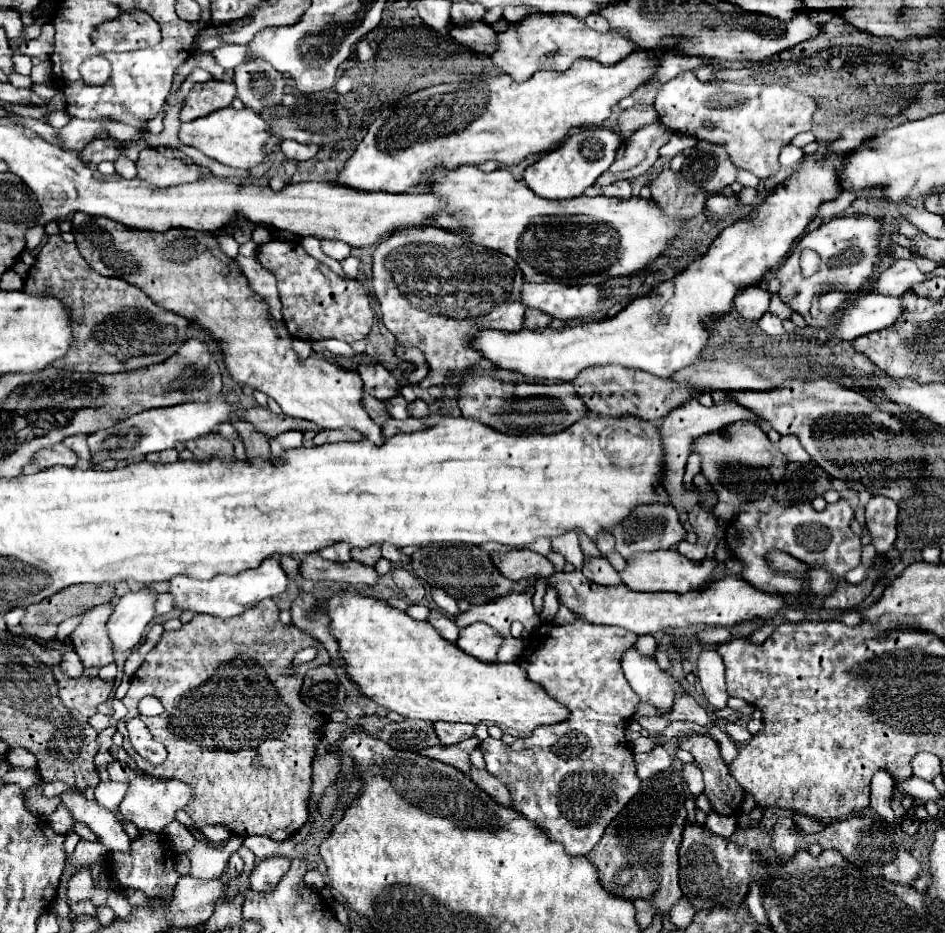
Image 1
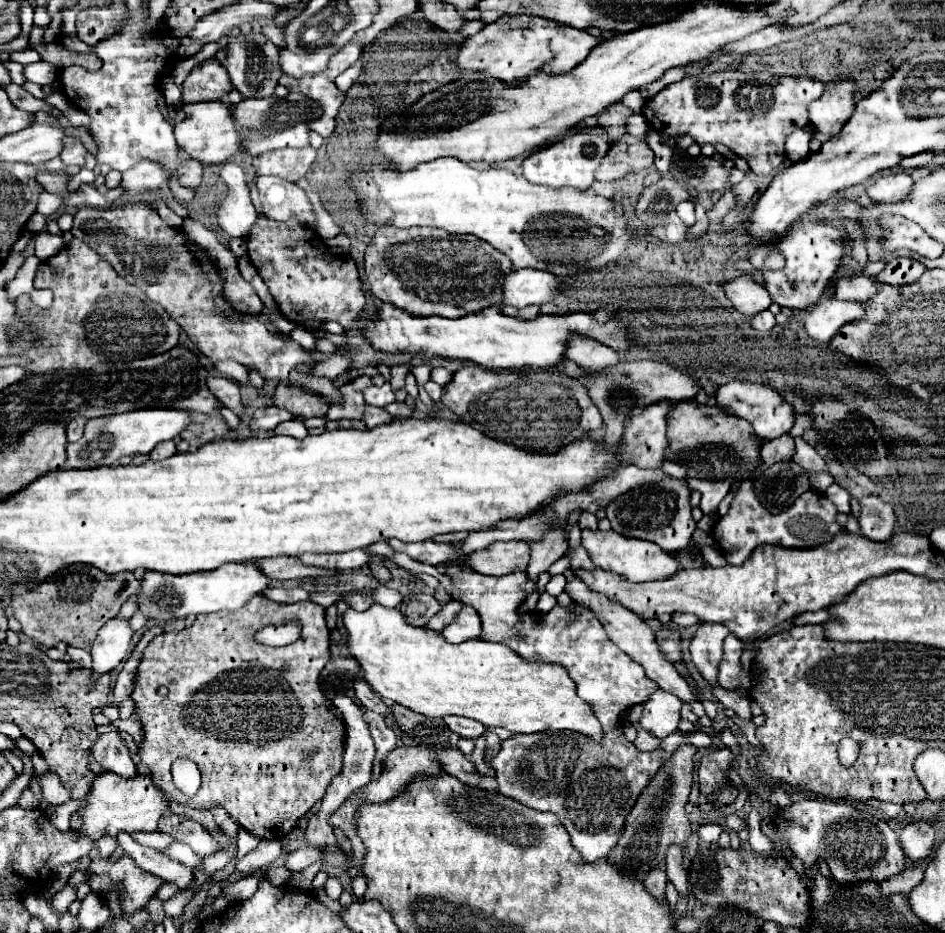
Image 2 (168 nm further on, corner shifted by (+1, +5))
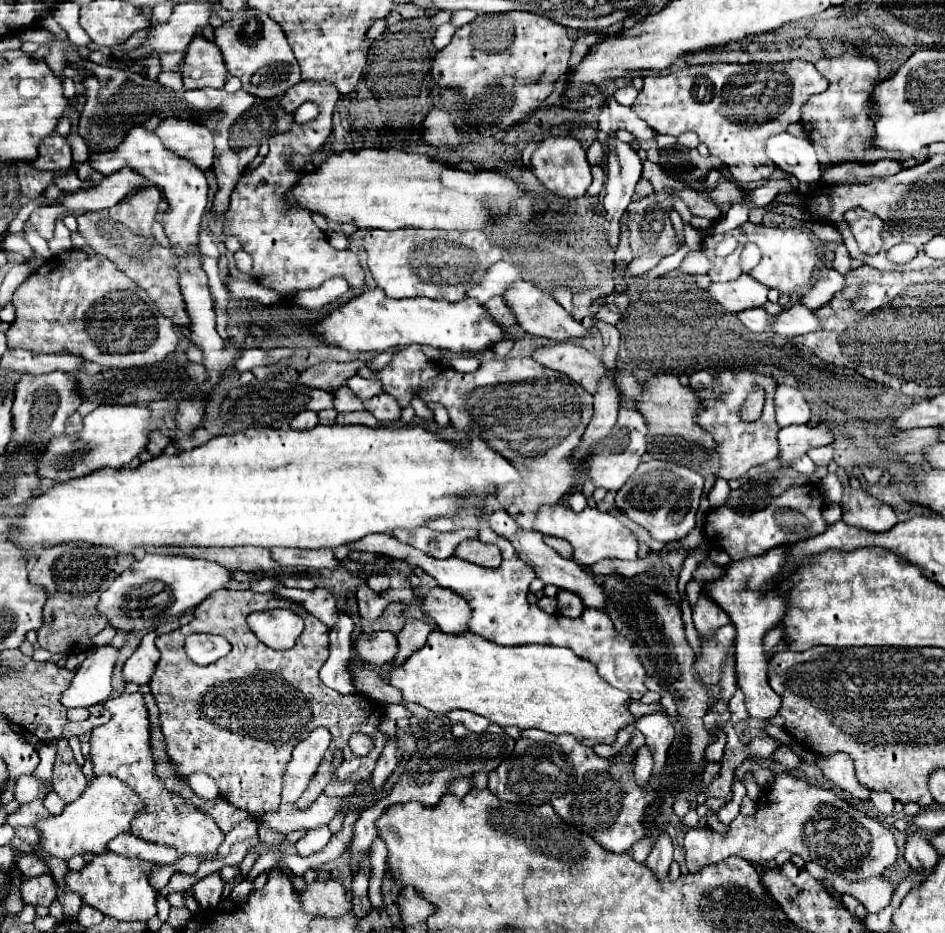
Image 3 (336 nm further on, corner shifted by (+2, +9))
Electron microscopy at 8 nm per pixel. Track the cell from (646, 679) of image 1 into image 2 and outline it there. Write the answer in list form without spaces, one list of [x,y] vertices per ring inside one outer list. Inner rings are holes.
[[[658,689],[644,703],[644,711],[640,717],[642,729],[646,729],[648,733],[652,733],[658,739],[668,737],[670,733],[678,731],[680,707],[682,707],[682,701],[678,697]]]

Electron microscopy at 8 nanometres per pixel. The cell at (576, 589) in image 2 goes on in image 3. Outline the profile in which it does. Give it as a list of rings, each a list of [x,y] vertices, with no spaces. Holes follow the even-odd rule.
[[[497,511],[493,517],[491,517],[491,529],[509,539],[515,549],[519,549],[519,555],[523,557],[523,561],[527,561],[527,565],[531,565],[537,573],[539,579],[543,579],[545,585],[555,585],[559,589],[565,589],[565,591],[571,591],[575,595],[581,597],[583,605],[589,607],[589,609],[597,609],[597,611],[605,611],[605,603],[607,603],[607,593],[601,585],[601,581],[597,581],[597,577],[593,577],[587,569],[583,569],[579,563],[571,561],[571,559],[563,559],[559,553],[555,553],[551,547],[547,547],[543,543],[543,535],[537,533],[537,531],[525,531],[521,529],[519,525],[515,525],[515,521],[505,513],[505,511]]]

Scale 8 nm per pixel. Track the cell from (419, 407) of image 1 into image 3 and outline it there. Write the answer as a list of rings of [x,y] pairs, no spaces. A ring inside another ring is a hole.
[[[379,393],[373,399],[365,401],[365,409],[369,413],[373,413],[379,423],[395,423],[401,417],[399,403],[391,395],[387,395],[387,393]]]

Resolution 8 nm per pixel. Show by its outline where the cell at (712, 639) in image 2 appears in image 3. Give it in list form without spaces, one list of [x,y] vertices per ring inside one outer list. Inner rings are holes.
[[[699,597],[697,605],[693,609],[693,625],[695,625],[699,637],[709,637],[727,623],[729,623],[727,613],[723,613],[721,609],[715,609],[715,605],[711,605],[711,601],[703,601],[703,597]]]

